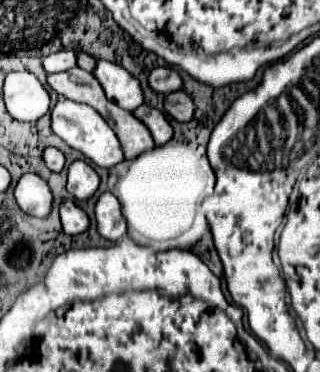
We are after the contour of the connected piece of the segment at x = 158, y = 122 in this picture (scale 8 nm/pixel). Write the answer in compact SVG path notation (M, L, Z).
M142 104L142 106L138 106L134 110L134 116L148 126L148 130L154 136L154 142L158 146L166 144L172 138L172 126L170 126L170 122L166 120L166 116L160 110L150 108L148 104Z

